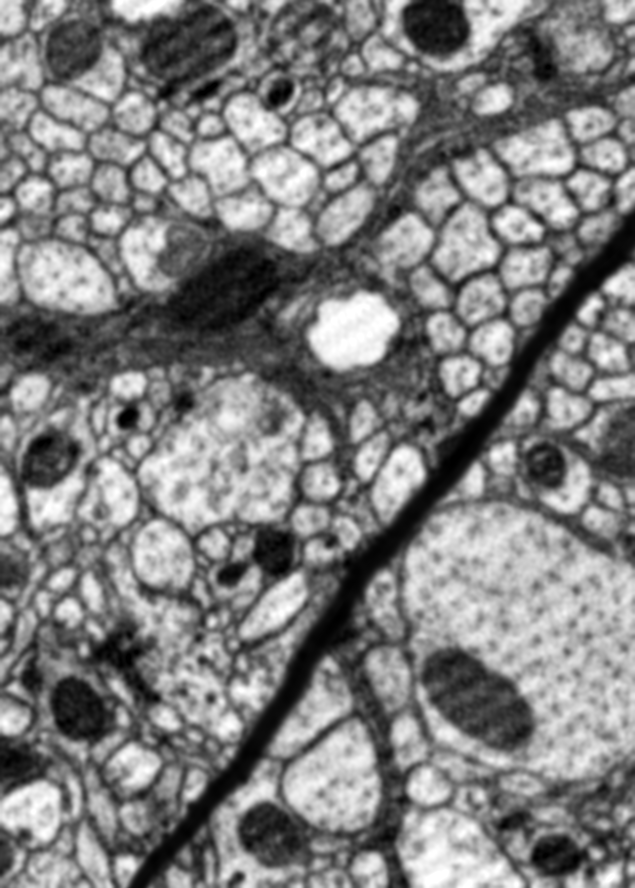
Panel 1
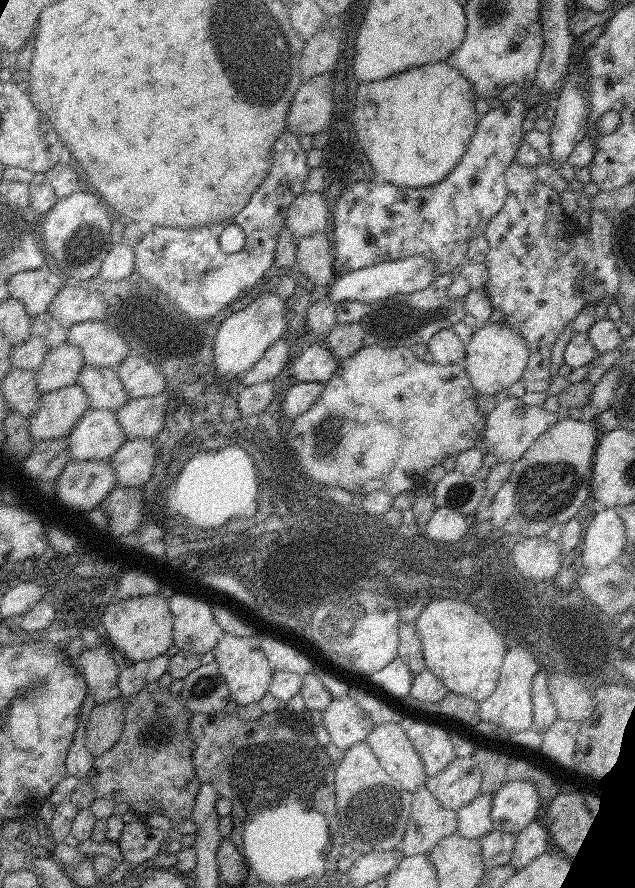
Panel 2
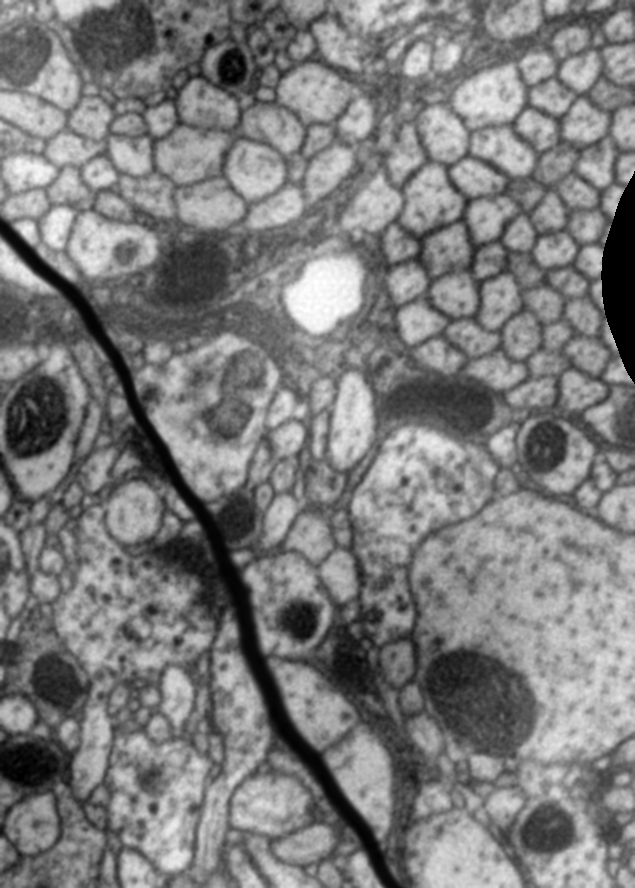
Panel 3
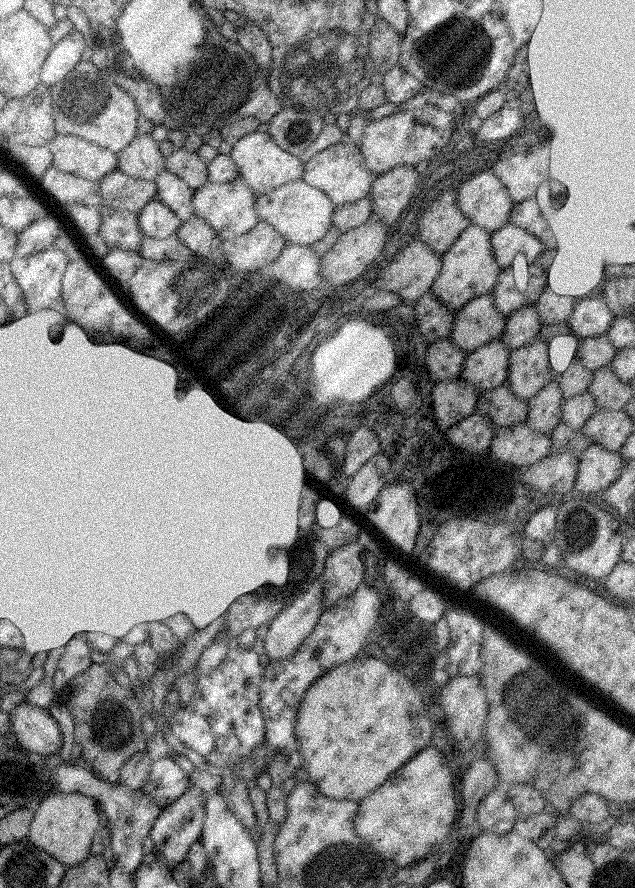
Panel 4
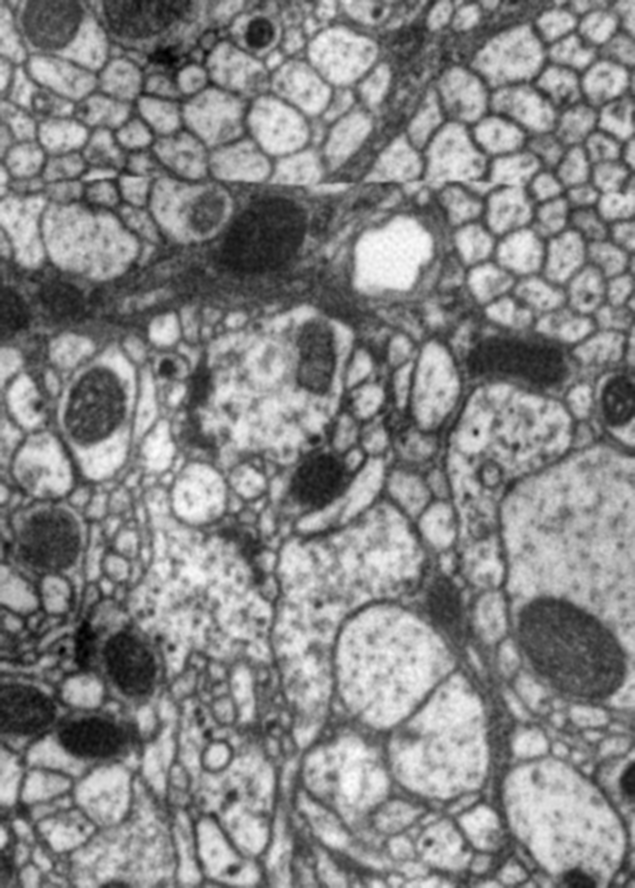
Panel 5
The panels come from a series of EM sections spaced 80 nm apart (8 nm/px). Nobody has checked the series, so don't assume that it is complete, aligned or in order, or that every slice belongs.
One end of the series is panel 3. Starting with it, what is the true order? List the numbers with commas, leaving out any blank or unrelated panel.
3, 5, 2, 1, 4

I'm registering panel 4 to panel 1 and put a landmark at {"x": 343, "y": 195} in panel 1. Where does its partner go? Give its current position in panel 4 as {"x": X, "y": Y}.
{"x": 363, "y": 224}

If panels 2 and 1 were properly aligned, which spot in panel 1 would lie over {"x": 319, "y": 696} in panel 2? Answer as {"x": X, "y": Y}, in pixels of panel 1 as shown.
{"x": 176, "y": 126}

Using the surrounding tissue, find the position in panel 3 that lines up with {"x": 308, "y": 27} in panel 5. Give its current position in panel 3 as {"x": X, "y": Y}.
{"x": 281, "y": 67}

